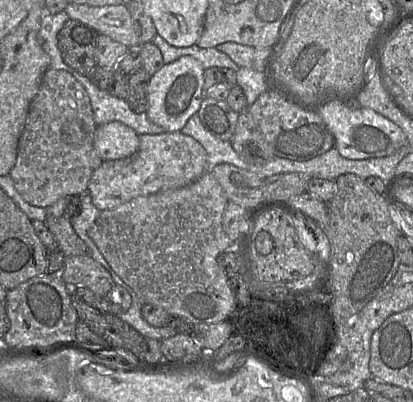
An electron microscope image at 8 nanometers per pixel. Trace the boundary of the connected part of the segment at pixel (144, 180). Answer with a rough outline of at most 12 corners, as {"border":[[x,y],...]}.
{"border":[[181,131],[140,134],[103,161],[87,192],[103,211],[187,186],[210,169]]}

